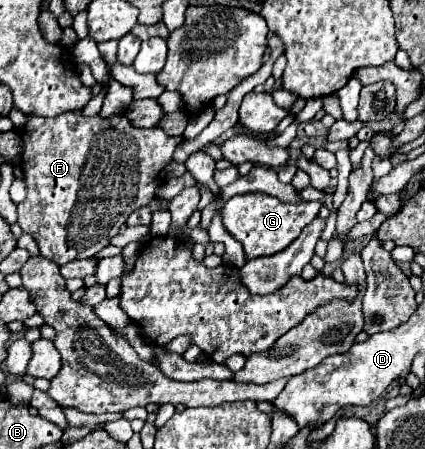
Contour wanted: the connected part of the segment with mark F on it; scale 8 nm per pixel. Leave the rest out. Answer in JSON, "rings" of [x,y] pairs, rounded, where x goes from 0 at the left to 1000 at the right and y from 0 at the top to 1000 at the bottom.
{"rings":[[[172,247],[172,252],[148,252],[139,261],[68,261],[68,274],[49,287],[49,310],[54,310],[54,345],[49,345],[49,372],[54,372],[54,390],[59,390],[59,412],[64,412],[64,443],[54,452],[40,457],[40,497],[49,501],[54,519],[68,519],[87,546],[101,572],[111,572],[115,581],[148,590],[176,577],[209,577],[224,563],[233,563],[242,550],[256,546],[256,532],[271,528],[285,510],[285,501],[294,501],[294,488],[304,483],[304,474],[313,474],[327,461],[351,457],[351,448],[360,443],[365,421],[393,399],[388,385],[388,367],[407,354],[407,336],[412,327],[431,314],[431,305],[398,305],[379,283],[360,283],[360,287],[318,287],[308,278],[308,269],[294,256],[266,256],[256,265],[242,261],[195,261],[191,247]]]}

